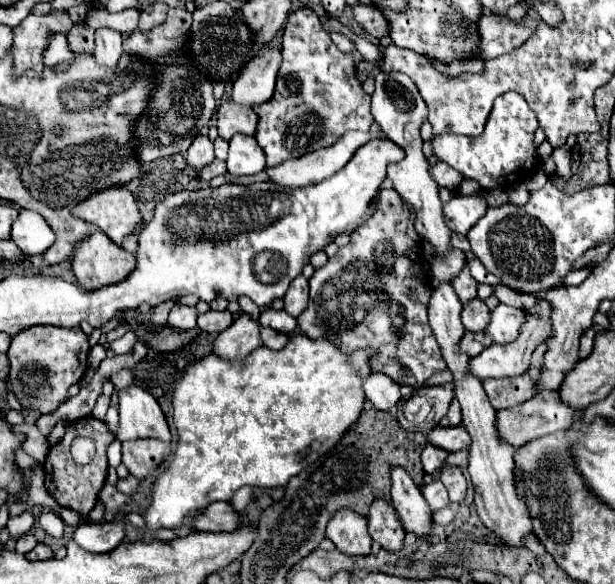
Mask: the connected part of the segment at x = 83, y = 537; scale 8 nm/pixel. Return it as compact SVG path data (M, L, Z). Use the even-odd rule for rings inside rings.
M124 521L80 523L74 531L74 541L90 553L108 553L124 539Z

